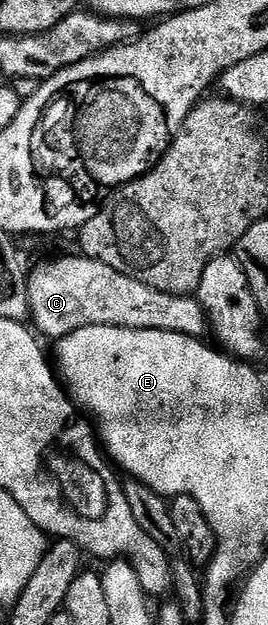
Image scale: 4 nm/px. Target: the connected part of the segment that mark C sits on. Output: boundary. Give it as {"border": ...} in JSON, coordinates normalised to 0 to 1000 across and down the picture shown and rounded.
{"border":[[[224,413],[198,426],[149,426],[123,438],[116,434],[101,454],[112,515],[168,542],[220,544],[325,522],[616,528],[743,542],[784,528],[776,509],[728,475],[590,467],[347,413]]]}

